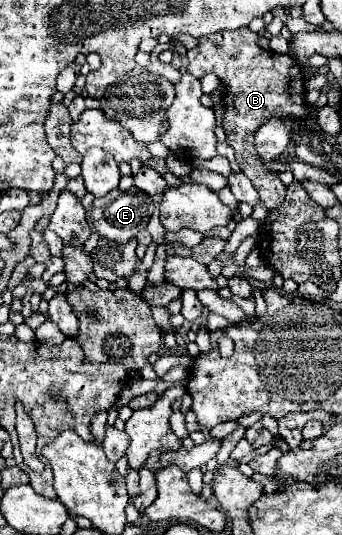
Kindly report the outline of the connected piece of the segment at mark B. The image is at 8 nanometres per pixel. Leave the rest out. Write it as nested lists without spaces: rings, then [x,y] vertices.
[[[248,27],[200,37],[198,45],[188,51],[188,61],[188,71],[194,77],[200,79],[206,73],[214,73],[224,83],[226,92],[223,94],[222,107],[226,141],[234,149],[236,163],[240,165],[242,173],[252,181],[252,185],[260,193],[260,201],[266,211],[280,209],[286,197],[286,185],[280,181],[278,173],[268,171],[260,161],[254,147],[254,133],[272,117],[306,119],[310,115],[310,105],[306,103],[304,87],[306,77],[300,63],[292,55],[280,55],[262,49],[256,41],[256,33],[252,33]]]

